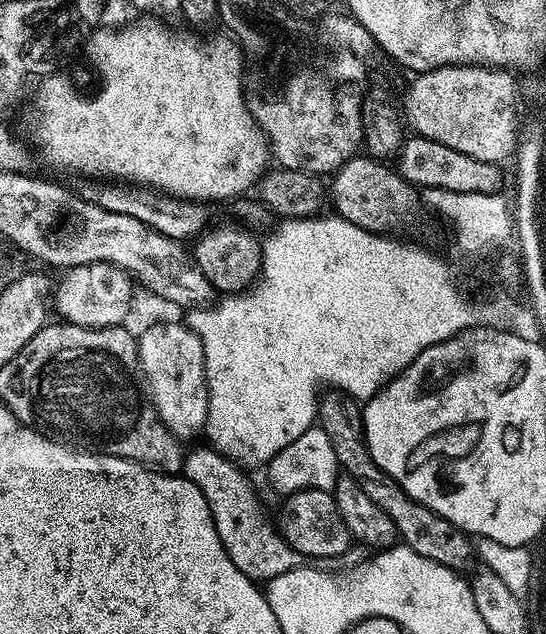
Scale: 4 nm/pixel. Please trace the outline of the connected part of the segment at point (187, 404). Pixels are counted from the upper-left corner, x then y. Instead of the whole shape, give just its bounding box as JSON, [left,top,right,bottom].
[137,324,207,440]

